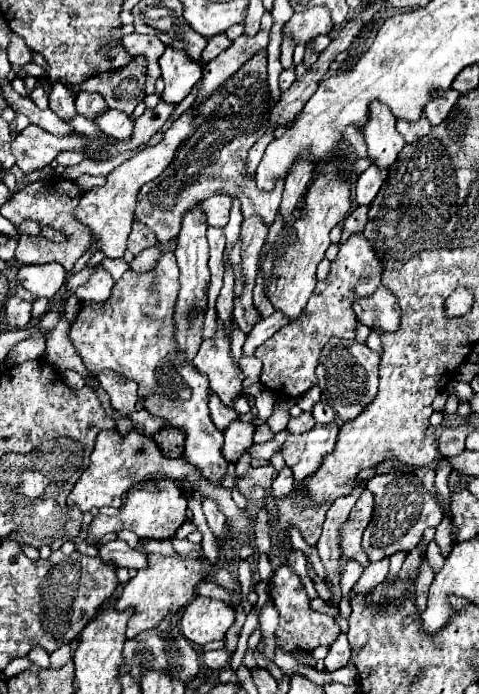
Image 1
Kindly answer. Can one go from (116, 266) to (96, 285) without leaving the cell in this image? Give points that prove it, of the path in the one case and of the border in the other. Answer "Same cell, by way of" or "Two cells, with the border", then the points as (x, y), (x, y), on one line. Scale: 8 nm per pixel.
Two cells, with the border (100, 265), (107, 272), (109, 272), (109, 274), (113, 277), (113, 280), (115, 281)

